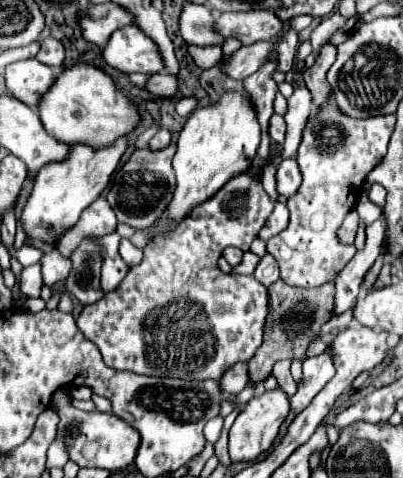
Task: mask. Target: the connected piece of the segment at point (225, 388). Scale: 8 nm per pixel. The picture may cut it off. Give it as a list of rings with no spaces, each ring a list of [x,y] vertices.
[[[237,364],[235,368],[227,370],[223,374],[223,380],[221,380],[221,392],[227,396],[227,394],[239,394],[245,386],[249,384],[249,378],[247,378],[247,364]]]

